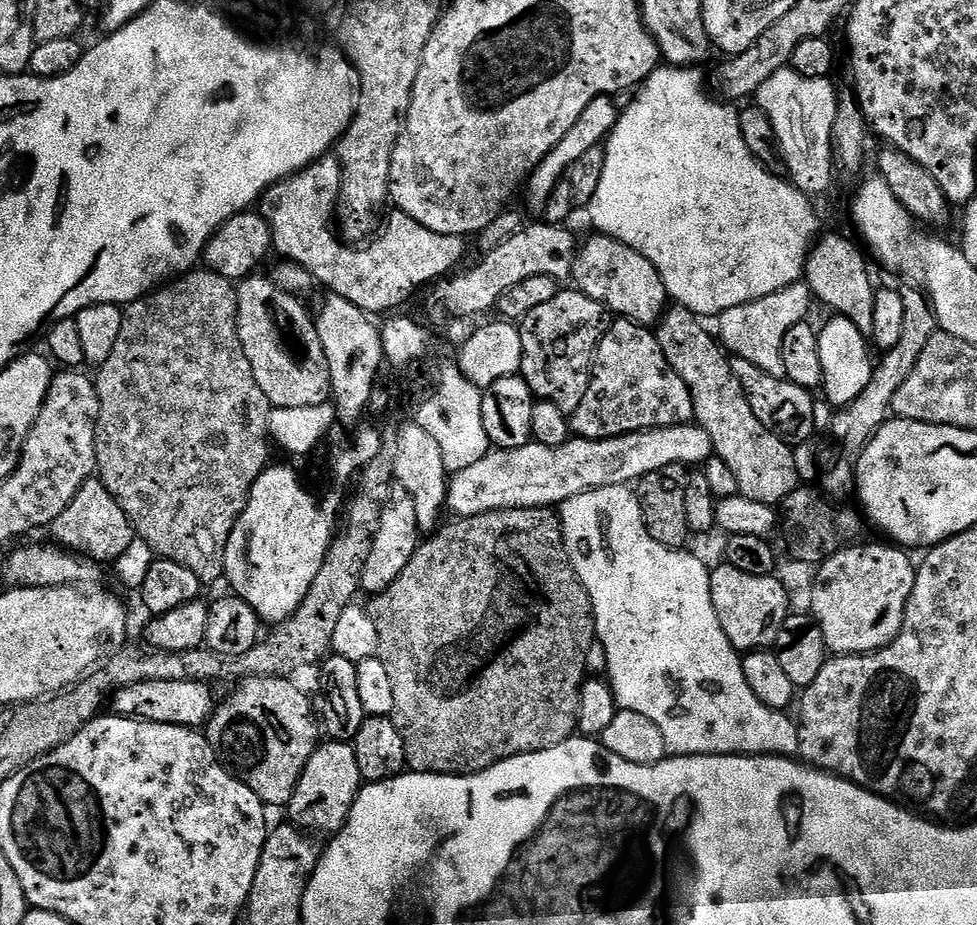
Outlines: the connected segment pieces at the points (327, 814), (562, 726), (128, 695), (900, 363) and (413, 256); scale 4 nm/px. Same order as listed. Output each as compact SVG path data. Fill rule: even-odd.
M329 739L327 743L321 743L316 747L310 762L306 762L294 794L286 806L287 819L297 828L312 834L339 832L348 821L356 795L360 793L362 787L358 758L354 754L351 743L334 739Z
M503 508L466 516L452 523L456 524L445 523L431 533L416 549L410 562L406 562L406 570L402 570L386 590L375 593L369 599L372 601L366 604L374 630L378 630L379 658L390 674L394 690L394 710L390 718L398 734L402 734L407 767L414 772L438 772L442 776L485 772L499 760L527 752L541 752L558 746L563 740L573 739L580 723L580 688L586 679L586 652L590 642L597 640L592 600L564 548L560 518L552 508Z
M143 680L134 686L119 688L117 692L113 692L110 697L110 708L115 715L122 718L200 730L207 725L212 716L212 710L218 703L217 697L212 697L212 692L208 688L211 687L202 680L190 682Z
M916 286L905 287L902 291L902 334L892 348L883 353L884 356L875 361L870 382L854 402L844 408L835 409L831 413L830 423L827 425L828 441L818 448L818 488L825 497L840 498L853 491L856 482L856 461L861 452L872 440L880 425L890 419L894 394L902 382L914 370L914 362L918 362L918 354L926 350L926 342L938 331L936 315L931 303L923 291Z
M329 154L320 160L315 160L313 164L308 164L293 176L287 176L285 180L280 180L271 188L267 188L258 201L258 211L272 231L273 249L277 253L280 251L285 261L302 266L316 279L317 285L325 284L331 295L346 298L346 302L354 302L354 306L358 306L363 312L377 314L376 312L389 311L388 313L391 313L396 310L391 308L406 303L411 298L412 292L419 290L420 284L431 285L447 277L449 273L459 269L465 263L463 262L465 237L438 234L414 222L414 218L399 210L393 211L394 214L389 220L387 217L386 227L383 229L384 236L377 235L363 246L353 246L341 239L335 231L331 232L339 202L340 162L335 155Z

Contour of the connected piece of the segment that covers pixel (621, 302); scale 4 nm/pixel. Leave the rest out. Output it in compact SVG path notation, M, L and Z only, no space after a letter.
M592 234L585 244L583 241L579 245L571 279L576 280L575 287L578 291L594 298L594 302L598 302L603 308L608 309L613 317L632 320L635 324L645 326L659 324L670 304L668 291L656 267L646 258L642 258L642 254L638 254L638 250L626 246L621 240L615 240L612 236Z

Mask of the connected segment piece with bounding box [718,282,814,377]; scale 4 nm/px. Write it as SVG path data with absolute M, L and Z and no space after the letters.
M803 282L791 284L774 294L766 294L766 298L758 298L723 312L718 317L718 339L735 359L754 362L758 370L766 370L766 374L771 376L783 377L782 338L786 338L790 326L798 326L809 319L808 307L811 304L814 304L814 297L808 285Z

